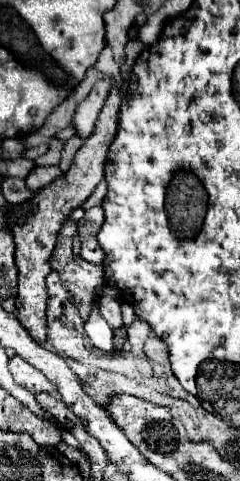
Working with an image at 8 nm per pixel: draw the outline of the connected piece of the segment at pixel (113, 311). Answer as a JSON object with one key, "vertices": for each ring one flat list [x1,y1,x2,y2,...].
{"vertices":[[109,285,103,287,101,299,99,299,99,307,101,307,103,319,113,329,123,325,123,321,121,321,121,291,117,287,109,287]]}

